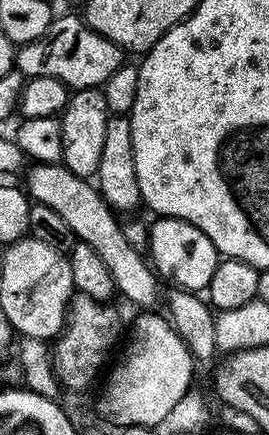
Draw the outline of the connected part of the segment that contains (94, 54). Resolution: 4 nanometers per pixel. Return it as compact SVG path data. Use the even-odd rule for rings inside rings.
M53 16L50 27L38 39L19 46L16 50L16 69L25 78L49 77L58 79L69 90L98 89L107 83L110 75L125 64L126 53L120 46L106 39L86 24L83 16Z

